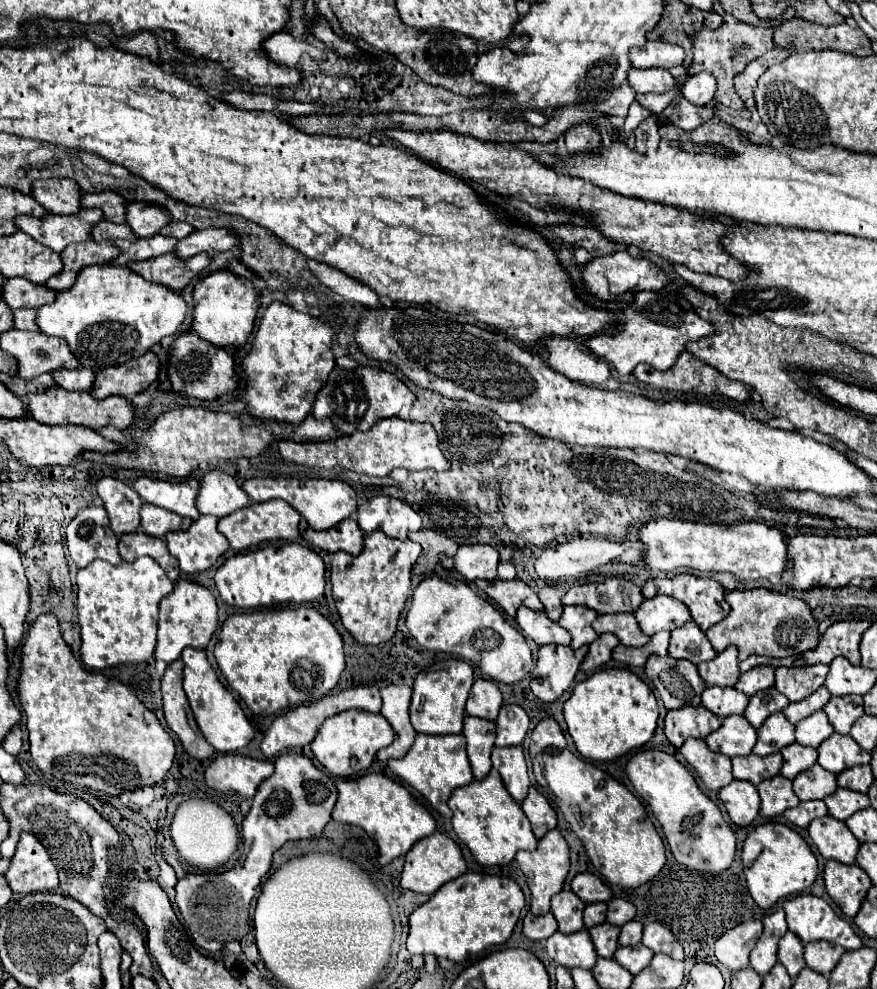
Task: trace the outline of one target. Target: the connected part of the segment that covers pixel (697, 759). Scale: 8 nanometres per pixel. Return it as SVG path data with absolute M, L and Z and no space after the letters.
M688 738L680 748L684 760L696 770L708 790L718 792L726 784L734 780L732 776L732 762L728 756L712 752L704 740Z

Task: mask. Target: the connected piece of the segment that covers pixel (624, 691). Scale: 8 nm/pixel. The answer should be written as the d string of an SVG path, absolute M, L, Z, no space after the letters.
M610 668L610 670L596 672L590 678L582 680L580 684L574 686L572 696L564 702L564 720L566 720L568 734L572 736L576 750L584 758L596 760L596 762L610 762L610 760L616 760L616 758L628 754L634 748L644 746L646 742L650 742L650 738L654 736L654 730L656 730L658 704L656 704L652 690L636 674L632 674L630 670L624 670L624 668Z

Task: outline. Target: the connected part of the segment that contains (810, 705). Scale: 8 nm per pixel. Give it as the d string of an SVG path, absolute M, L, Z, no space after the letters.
M822 686L822 688L818 688L812 696L808 696L806 700L788 704L782 712L784 712L784 716L786 716L792 724L798 724L800 720L804 720L804 718L808 718L810 714L814 714L816 710L820 710L828 700L830 700L830 692L826 690L826 686Z

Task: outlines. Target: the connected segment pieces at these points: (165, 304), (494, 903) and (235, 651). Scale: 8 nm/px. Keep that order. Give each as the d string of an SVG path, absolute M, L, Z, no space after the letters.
M96 264L82 268L76 284L58 292L52 304L38 308L36 324L42 334L64 338L82 368L98 372L100 366L116 366L138 358L160 338L176 334L184 316L186 302L170 288L140 280L128 266Z
M466 872L444 884L428 902L410 914L408 952L466 962L490 946L504 944L510 938L524 904L524 894L512 878Z
M314 608L236 612L222 624L214 648L220 672L252 714L276 714L326 696L344 670L338 630Z

